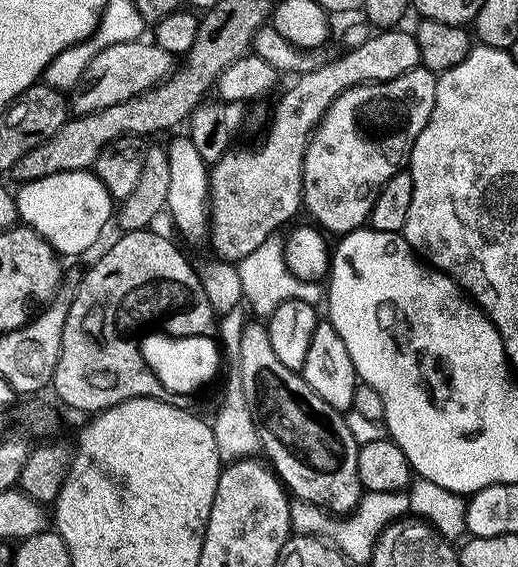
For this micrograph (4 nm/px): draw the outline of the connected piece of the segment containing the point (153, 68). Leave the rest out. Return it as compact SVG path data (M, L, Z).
M142 40L131 44L117 44L98 51L85 73L84 88L72 95L72 113L77 116L102 114L107 108L115 108L115 104L130 102L140 94L148 94L162 85L174 73L174 55L164 51L159 45L148 46L147 43L148 41Z

